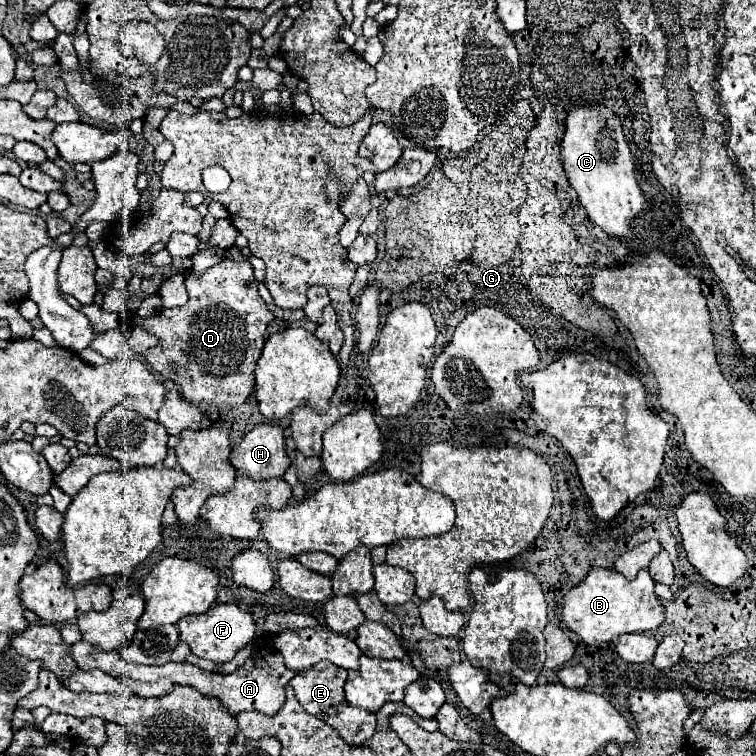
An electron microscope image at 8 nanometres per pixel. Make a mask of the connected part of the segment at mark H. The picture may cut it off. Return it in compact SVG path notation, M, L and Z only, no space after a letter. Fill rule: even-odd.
M256 425L232 447L230 463L252 479L282 477L290 467L284 429L276 425Z

